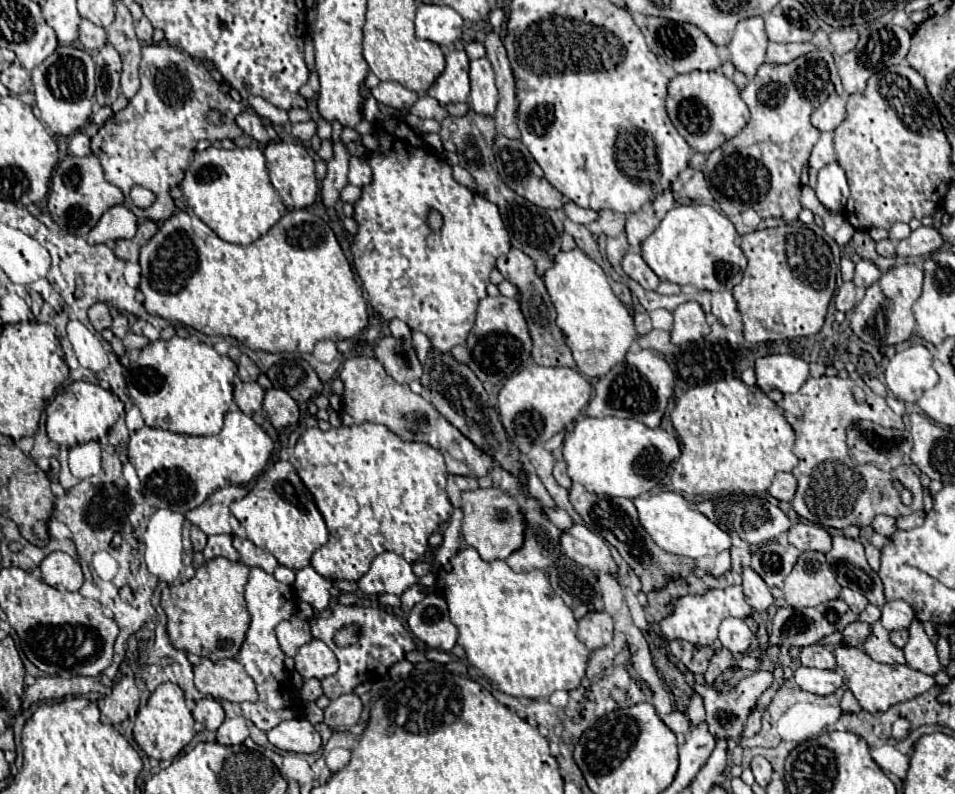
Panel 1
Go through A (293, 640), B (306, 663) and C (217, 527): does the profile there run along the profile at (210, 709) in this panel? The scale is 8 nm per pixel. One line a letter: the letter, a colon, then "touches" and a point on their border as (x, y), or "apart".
A: apart
B: apart
C: apart

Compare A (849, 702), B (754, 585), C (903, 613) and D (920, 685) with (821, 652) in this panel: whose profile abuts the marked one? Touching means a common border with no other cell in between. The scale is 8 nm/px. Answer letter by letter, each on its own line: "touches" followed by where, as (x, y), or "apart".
A: apart
B: apart
C: apart
D: touches (834, 658)

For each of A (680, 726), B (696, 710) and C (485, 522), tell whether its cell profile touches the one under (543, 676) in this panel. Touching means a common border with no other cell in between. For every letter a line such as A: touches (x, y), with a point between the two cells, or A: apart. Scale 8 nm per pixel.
A: apart
B: apart
C: touches (483, 558)

